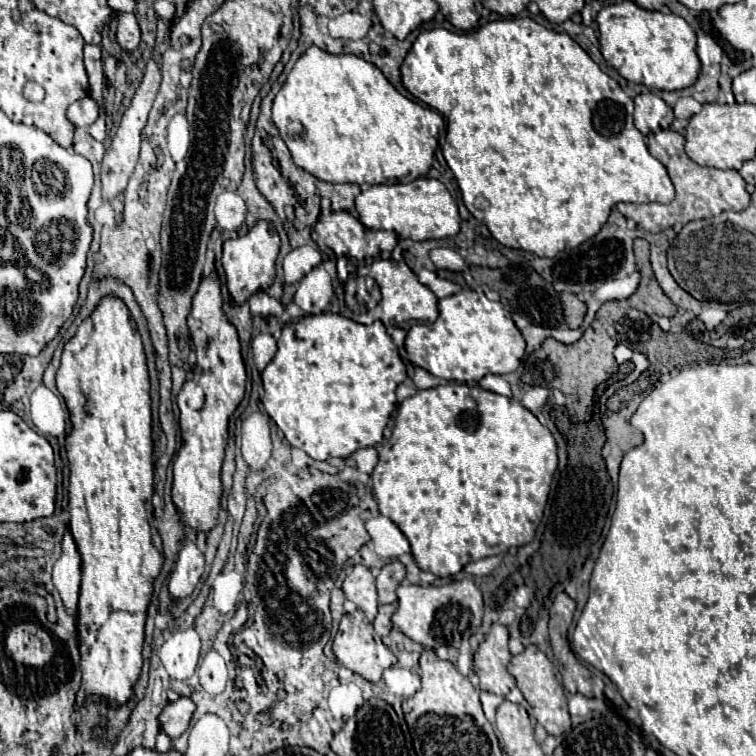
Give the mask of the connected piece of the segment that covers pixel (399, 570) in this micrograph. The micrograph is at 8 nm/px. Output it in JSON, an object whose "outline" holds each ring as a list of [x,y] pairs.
{"outline":[[[392,561],[382,567],[382,571],[376,577],[376,589],[378,589],[378,601],[380,603],[396,603],[396,587],[404,581],[406,567],[400,561]]]}

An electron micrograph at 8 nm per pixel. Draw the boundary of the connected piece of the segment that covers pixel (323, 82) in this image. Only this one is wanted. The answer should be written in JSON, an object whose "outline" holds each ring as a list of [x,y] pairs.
{"outline":[[[310,47],[304,51],[304,55],[296,61],[292,73],[288,75],[288,81],[286,85],[278,91],[276,99],[274,99],[274,105],[272,105],[272,121],[274,125],[278,127],[284,143],[288,145],[290,153],[292,153],[292,159],[298,167],[302,167],[304,171],[308,171],[310,175],[326,181],[326,183],[356,183],[356,185],[378,185],[378,183],[386,183],[386,185],[392,185],[392,183],[410,183],[418,177],[424,177],[428,173],[428,169],[432,167],[432,161],[434,161],[434,151],[439,148],[439,135],[440,131],[444,129],[444,121],[442,121],[442,115],[430,107],[422,107],[410,99],[406,99],[404,95],[400,95],[392,85],[390,81],[382,75],[382,71],[356,57],[356,55],[330,55],[318,47]]]}

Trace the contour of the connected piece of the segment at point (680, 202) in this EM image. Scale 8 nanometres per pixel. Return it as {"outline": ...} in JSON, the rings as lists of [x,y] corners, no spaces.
{"outline":[[[660,131],[658,135],[652,135],[648,141],[650,153],[660,159],[668,173],[670,179],[676,187],[676,197],[668,205],[660,203],[618,203],[616,209],[628,217],[634,219],[636,225],[648,233],[658,233],[666,227],[672,227],[674,223],[686,225],[688,221],[694,219],[708,219],[714,215],[720,215],[722,211],[742,211],[748,207],[750,193],[746,191],[746,181],[740,177],[738,171],[720,171],[720,169],[710,169],[694,163],[686,153],[684,153],[684,137],[676,131]]]}

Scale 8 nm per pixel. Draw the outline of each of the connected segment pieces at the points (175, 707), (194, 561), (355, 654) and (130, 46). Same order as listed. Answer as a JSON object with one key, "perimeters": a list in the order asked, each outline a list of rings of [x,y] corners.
{"perimeters":[[[[178,697],[174,703],[168,703],[160,715],[160,723],[162,723],[162,729],[172,737],[180,737],[186,729],[188,729],[188,723],[190,723],[190,717],[194,713],[196,705],[190,697]]],[[[188,539],[188,541],[184,541],[184,545],[178,553],[176,569],[172,571],[170,581],[168,581],[170,597],[174,601],[178,601],[178,599],[192,595],[202,573],[204,573],[204,555],[196,547],[196,543]]],[[[356,609],[354,613],[346,613],[340,621],[340,629],[334,637],[332,651],[338,663],[346,665],[350,671],[362,675],[364,679],[376,683],[383,680],[384,655],[380,655],[378,645],[374,641],[374,629],[364,619],[364,611]]],[[[118,13],[116,39],[126,53],[132,53],[140,45],[140,27],[134,13]]]]}

